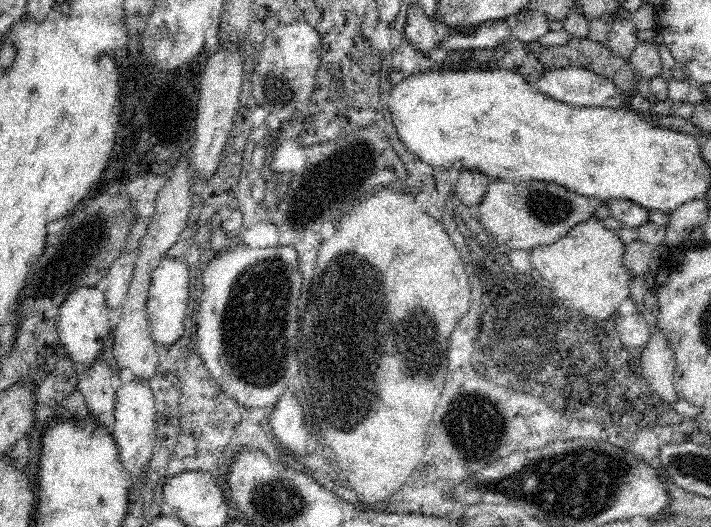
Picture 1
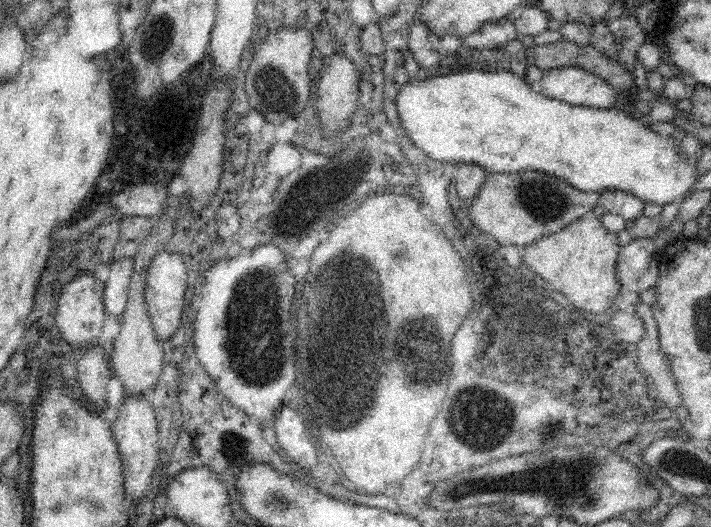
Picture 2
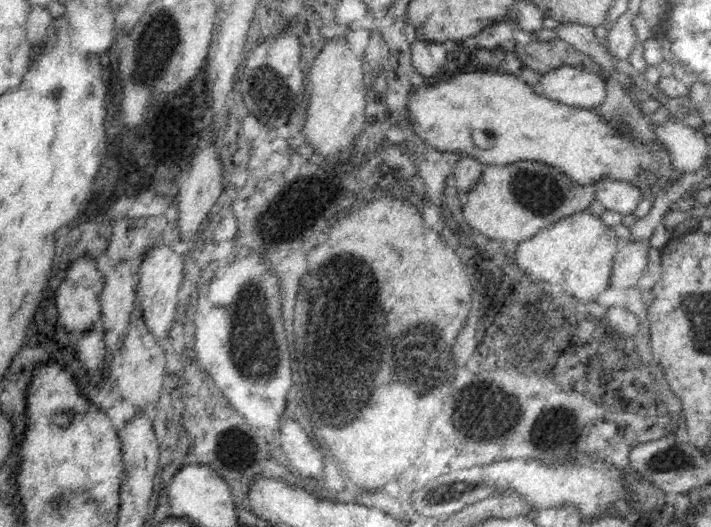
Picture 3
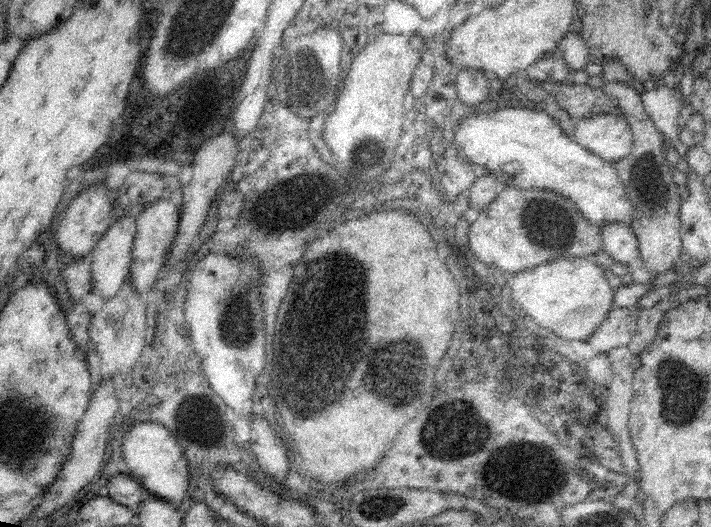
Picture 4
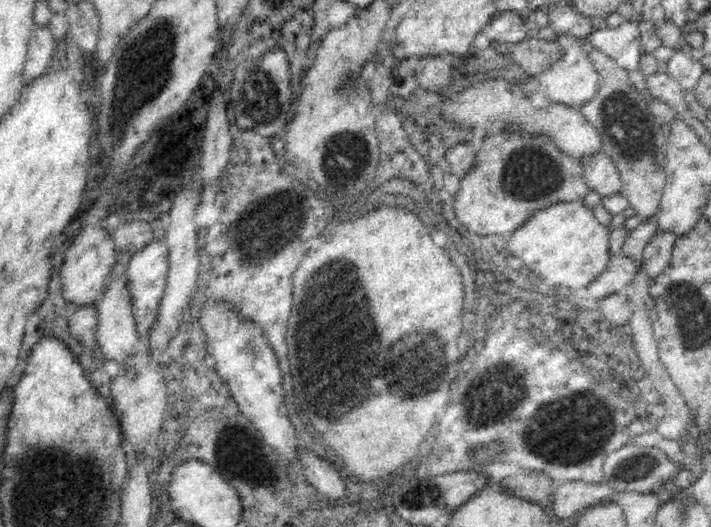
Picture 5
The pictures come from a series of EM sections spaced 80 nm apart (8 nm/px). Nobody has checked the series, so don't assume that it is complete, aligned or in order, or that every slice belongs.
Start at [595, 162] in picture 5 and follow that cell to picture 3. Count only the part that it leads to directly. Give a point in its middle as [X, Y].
[615, 195]

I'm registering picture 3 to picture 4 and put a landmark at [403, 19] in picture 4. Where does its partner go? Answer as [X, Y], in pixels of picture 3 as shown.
[348, 15]

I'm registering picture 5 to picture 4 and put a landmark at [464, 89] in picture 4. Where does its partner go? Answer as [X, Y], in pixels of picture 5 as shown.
[423, 69]

